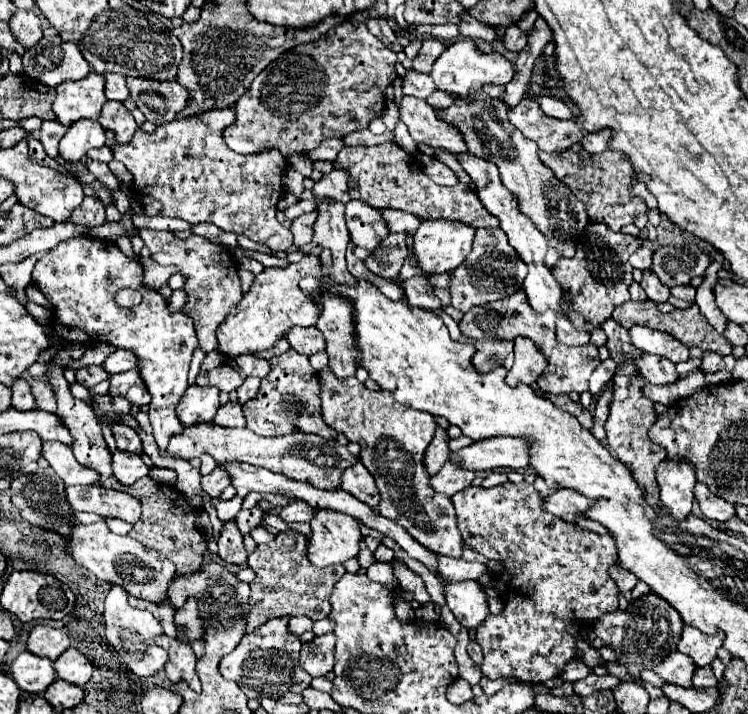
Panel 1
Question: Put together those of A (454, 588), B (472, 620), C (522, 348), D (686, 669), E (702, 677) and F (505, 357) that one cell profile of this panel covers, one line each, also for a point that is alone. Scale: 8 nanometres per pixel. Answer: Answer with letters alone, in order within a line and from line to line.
A B
C
D
E
F

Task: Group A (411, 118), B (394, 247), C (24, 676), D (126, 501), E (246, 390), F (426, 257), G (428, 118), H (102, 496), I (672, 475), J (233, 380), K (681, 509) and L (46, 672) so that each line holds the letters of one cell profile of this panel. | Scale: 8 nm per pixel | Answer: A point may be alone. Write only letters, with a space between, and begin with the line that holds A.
A G
B
C L
D H
E
F
I K
J

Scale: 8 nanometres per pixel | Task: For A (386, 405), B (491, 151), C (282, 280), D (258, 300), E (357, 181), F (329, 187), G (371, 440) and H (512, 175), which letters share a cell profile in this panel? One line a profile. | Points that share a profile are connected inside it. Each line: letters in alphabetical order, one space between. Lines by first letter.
A G
B H
C D
E
F

